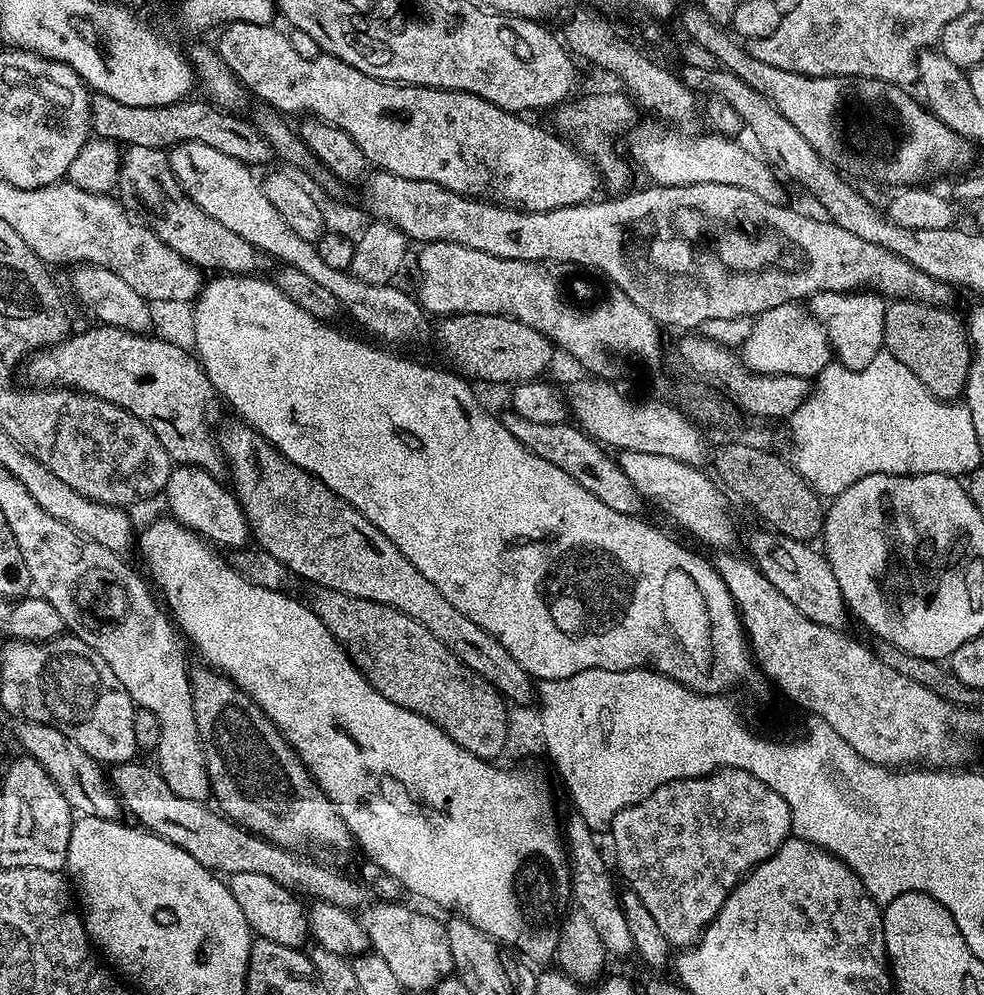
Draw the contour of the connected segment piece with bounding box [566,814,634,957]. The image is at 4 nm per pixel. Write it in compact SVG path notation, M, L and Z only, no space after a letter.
M575 814L569 815L568 832L566 828L566 847L568 850L568 870L572 874L571 899L575 907L590 918L594 930L598 930L598 938L602 942L605 953L612 956L632 956L633 947L626 917L620 905L621 893L616 890L616 884L608 873L608 864L596 845L597 837L582 822L582 818Z

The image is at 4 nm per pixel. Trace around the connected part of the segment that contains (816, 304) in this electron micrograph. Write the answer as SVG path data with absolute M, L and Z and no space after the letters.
M819 292L810 297L813 314L820 319L832 343L835 359L852 371L860 371L874 361L884 348L886 300L879 292Z

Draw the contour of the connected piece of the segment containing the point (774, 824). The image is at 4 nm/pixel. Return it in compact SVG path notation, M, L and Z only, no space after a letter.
M722 768L709 776L675 780L658 786L642 802L616 813L610 829L616 847L616 864L629 889L642 900L668 943L683 950L695 945L706 925L722 910L728 895L756 865L770 858L789 839L790 806L782 794L774 794L766 782L758 782L746 770Z

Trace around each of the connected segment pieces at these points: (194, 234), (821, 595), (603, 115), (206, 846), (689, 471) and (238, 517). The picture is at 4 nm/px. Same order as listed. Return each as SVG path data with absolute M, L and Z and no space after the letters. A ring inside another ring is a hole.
M131 146L123 153L120 169L120 184L142 207L148 211L150 226L170 250L186 258L201 270L209 268L212 274L250 276L264 274L274 261L258 246L238 238L234 230L222 226L215 218L210 218L206 210L199 208L184 191L168 161L168 152L163 148ZM152 219L152 220L151 220Z
M775 530L752 532L748 536L748 552L756 569L763 574L785 598L799 610L810 622L818 622L818 626L847 629L850 621L848 603L844 600L842 590L838 586L838 578L834 578L834 570L830 570L830 562L823 551L816 552L811 543L786 537Z
M617 90L617 92L600 92L597 96L584 96L581 100L576 99L577 98L569 99L555 109L554 115L556 115L557 124L555 127L559 129L579 151L594 161L597 169L602 173L603 179L607 181L607 183L609 180L609 182L616 187L616 190L623 189L625 187L625 185L623 186L624 179L628 176L630 164L623 155L620 157L619 154L612 149L612 138L618 135L619 132L621 132L621 134L627 133L629 129L637 123L637 105L620 90Z
M129 762L126 764L113 764L110 768L110 783L112 791L120 797L120 803L123 811L133 816L131 819L139 824L139 827L152 832L155 836L168 840L174 846L186 850L190 858L198 858L202 866L206 866L210 871L217 874L266 874L266 878L274 878L283 888L291 888L299 892L305 892L308 898L312 900L325 900L334 906L340 906L349 910L363 910L373 903L374 892L371 887L363 888L356 881L348 876L343 876L340 872L335 872L332 868L323 868L323 863L309 858L304 854L289 852L288 849L273 844L271 840L265 840L263 836L257 836L256 833L248 831L247 828L241 828L239 824L228 819L221 814L215 807L207 808L207 803L190 798L182 798L166 786L163 774L155 767L141 762Z
M620 452L618 459L626 478L634 482L645 501L652 503L653 500L670 519L677 520L690 535L713 544L716 550L733 547L731 544L736 540L736 528L732 525L731 514L728 513L728 496L711 475L708 477L703 472L703 467L680 462L678 458L670 458L666 454Z
M173 467L166 489L168 508L172 511L169 513L192 532L199 533L205 540L221 549L247 548L250 544L250 525L244 508L237 500L235 491L228 486L223 488L216 480L218 479L213 473L205 472L203 468Z

